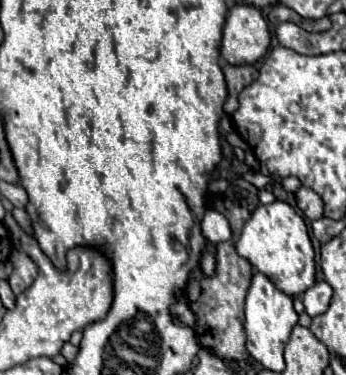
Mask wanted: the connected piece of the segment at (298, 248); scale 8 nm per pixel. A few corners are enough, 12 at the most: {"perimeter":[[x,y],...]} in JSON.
{"perimeter":[[287,202],[257,206],[235,248],[279,290],[315,284],[305,220]]}

